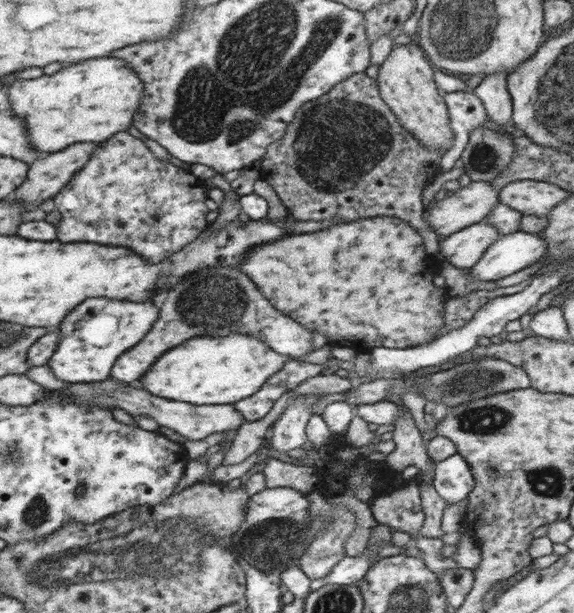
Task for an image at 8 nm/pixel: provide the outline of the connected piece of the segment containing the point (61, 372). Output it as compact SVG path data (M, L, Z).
M89 298L69 312L69 320L61 324L58 343L46 365L57 380L69 383L99 383L109 379L109 370L117 356L137 344L157 320L157 308L141 302L117 302L107 298Z

